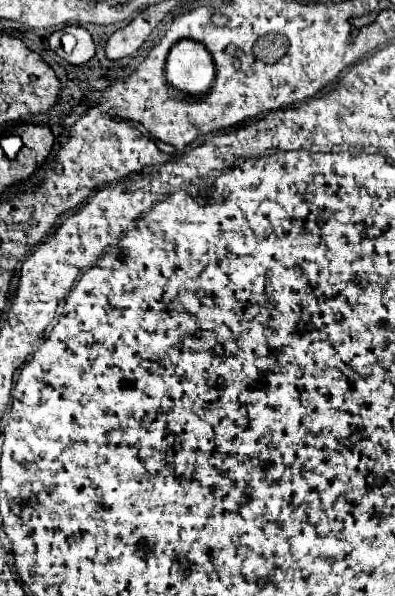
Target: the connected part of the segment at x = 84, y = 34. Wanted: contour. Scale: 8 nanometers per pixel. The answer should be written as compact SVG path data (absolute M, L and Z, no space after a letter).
M75 24L53 32L49 36L49 46L69 64L77 64L77 66L87 64L95 56L95 42L91 34Z

